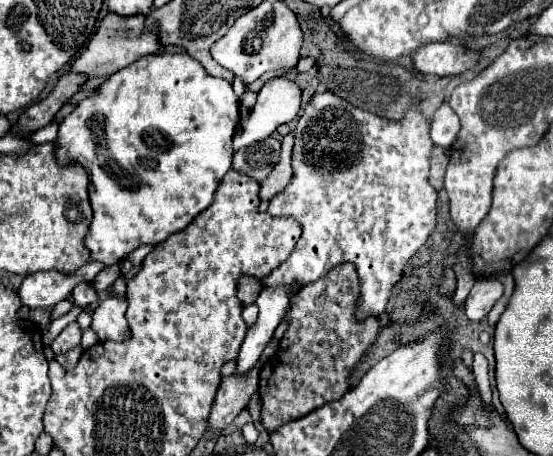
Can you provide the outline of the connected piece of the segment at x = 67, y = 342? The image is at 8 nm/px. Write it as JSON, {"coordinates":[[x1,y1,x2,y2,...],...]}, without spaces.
{"coordinates":[[73,321,55,337,55,341,51,343,51,349,55,351,55,355,59,355,59,353,67,353,69,349,77,347,79,343,81,343,81,329,79,329,77,321]]}

